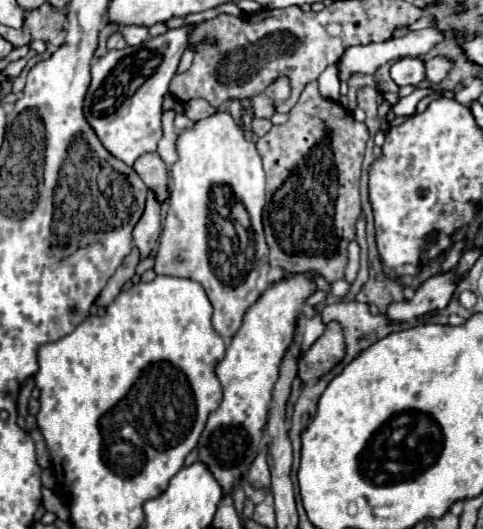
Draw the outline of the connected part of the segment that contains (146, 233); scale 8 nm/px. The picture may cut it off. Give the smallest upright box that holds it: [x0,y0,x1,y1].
[134,191,162,259]

